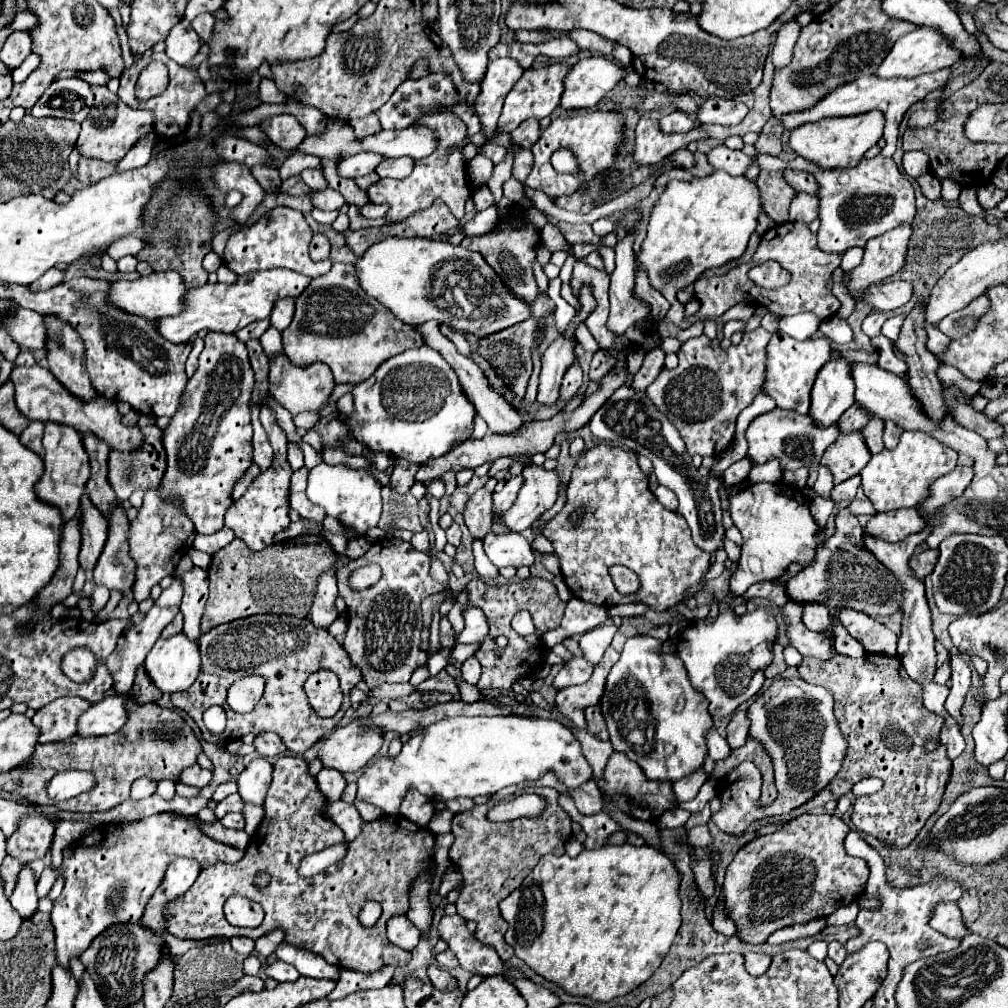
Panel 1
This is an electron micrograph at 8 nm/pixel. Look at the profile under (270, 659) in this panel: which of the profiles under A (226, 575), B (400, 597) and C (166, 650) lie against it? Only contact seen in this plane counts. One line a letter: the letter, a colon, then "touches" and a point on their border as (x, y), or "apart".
A: touches (256, 614)
B: touches (352, 662)
C: touches (197, 675)

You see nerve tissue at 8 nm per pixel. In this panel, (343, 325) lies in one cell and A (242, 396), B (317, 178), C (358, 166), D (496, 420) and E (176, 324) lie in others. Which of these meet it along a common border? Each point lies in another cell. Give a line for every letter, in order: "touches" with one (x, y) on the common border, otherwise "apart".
A: apart
B: apart
C: apart
D: touches (419, 334)
E: touches (305, 289)

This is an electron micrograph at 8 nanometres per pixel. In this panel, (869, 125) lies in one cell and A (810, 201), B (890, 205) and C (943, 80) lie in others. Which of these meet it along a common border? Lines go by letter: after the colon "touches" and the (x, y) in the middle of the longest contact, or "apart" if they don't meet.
A: apart
B: touches (828, 169)
C: touches (847, 115)

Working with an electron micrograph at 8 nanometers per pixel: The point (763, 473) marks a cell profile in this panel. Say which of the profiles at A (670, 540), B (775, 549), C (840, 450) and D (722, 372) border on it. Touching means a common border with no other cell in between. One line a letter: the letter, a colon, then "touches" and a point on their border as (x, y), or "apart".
A: apart
B: touches (763, 481)
C: apart
D: apart

